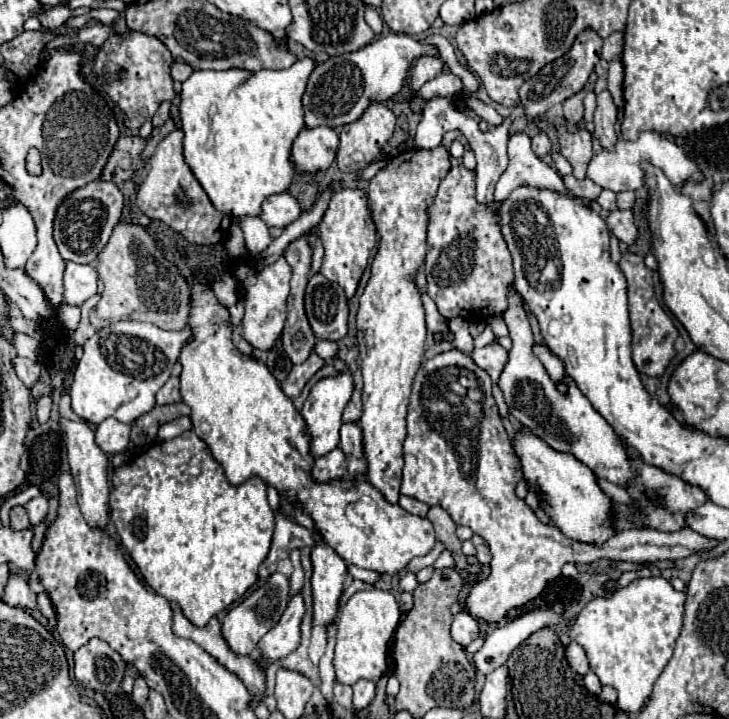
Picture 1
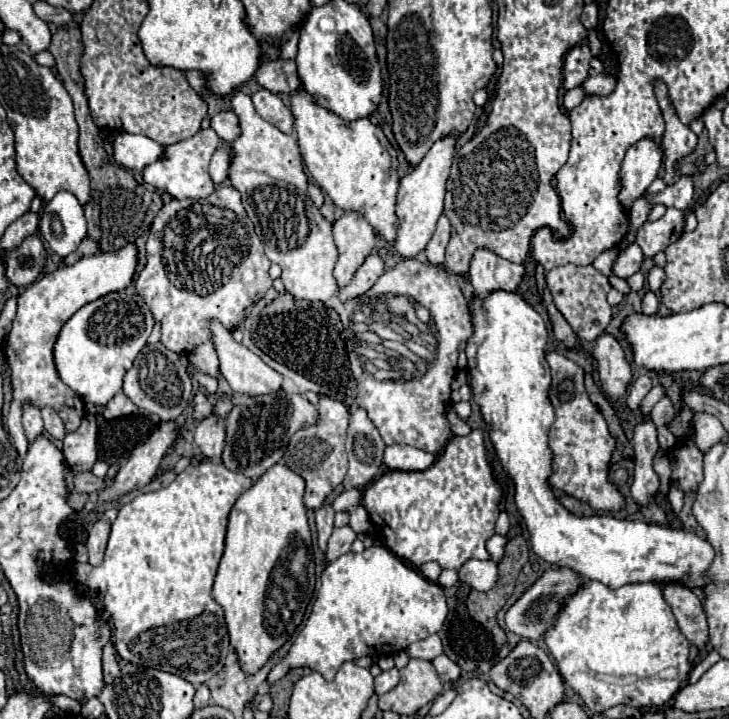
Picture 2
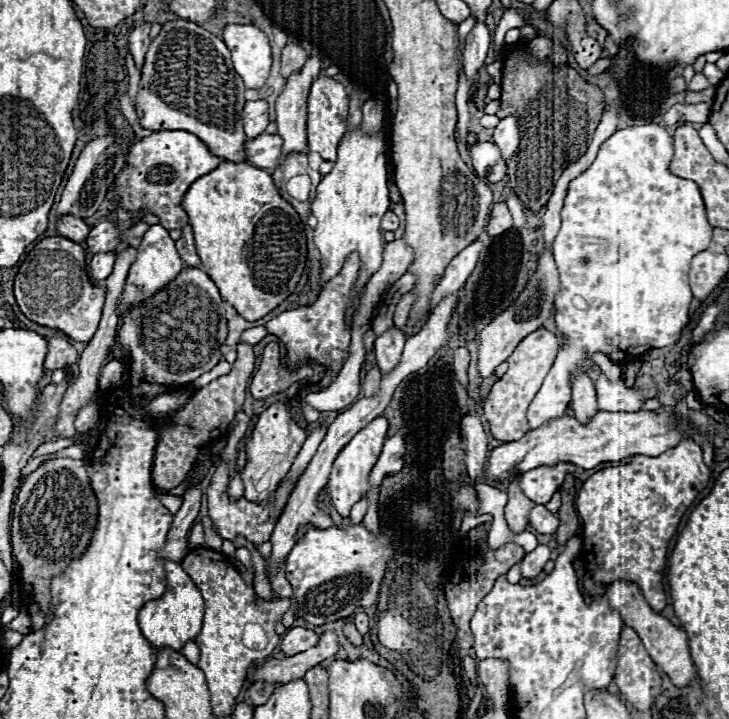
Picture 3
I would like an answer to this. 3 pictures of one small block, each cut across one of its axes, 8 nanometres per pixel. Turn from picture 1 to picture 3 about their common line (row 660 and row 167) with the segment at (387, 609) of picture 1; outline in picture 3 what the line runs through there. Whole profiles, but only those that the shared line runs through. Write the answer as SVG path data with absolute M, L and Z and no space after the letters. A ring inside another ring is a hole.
M360 128L346 134L338 146L338 158L330 174L322 178L322 182L316 188L316 198L312 202L312 214L318 218L318 226L314 228L314 242L322 256L322 270L316 278L316 292L322 290L322 286L334 278L346 258L352 252L360 254L362 268L358 272L358 278L352 286L350 300L354 302L366 282L372 274L378 272L382 266L382 230L380 220L386 214L390 206L388 198L388 170L386 170L386 156L384 156L384 134L378 132L374 136L364 136Z

